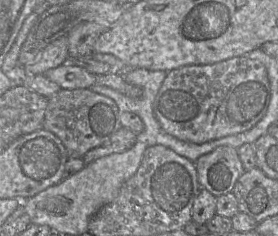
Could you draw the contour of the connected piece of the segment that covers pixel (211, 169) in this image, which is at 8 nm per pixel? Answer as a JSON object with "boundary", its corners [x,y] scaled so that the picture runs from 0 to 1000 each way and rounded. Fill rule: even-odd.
{"boundary":[[[788,619],[701,682],[712,771],[770,831],[835,814],[853,763],[881,729],[856,636]]]}

